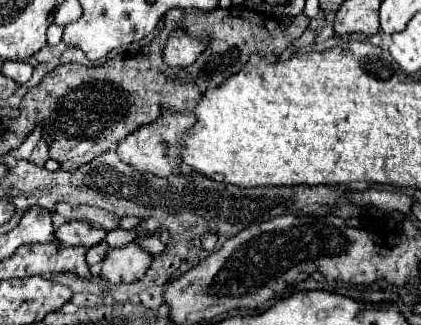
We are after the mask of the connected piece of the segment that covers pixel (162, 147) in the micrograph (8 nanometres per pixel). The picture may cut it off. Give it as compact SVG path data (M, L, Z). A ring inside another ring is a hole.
M165 112L161 118L157 118L153 124L143 126L141 130L135 130L133 134L129 134L125 140L119 142L117 146L117 154L119 158L141 170L141 172L149 172L149 174L157 174L157 176L165 176L169 178L169 174L183 174L183 176L193 176L193 170L187 170L187 174L183 172L181 164L183 164L183 156L181 156L181 136L191 130L191 126L195 126L195 114L173 114L173 112Z

